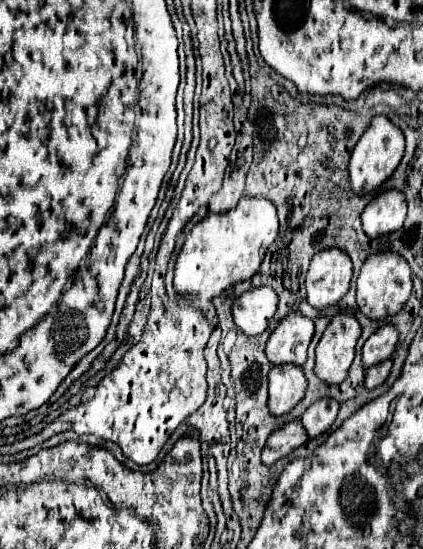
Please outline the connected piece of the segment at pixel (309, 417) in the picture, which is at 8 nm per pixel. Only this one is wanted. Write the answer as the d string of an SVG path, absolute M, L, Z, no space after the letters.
M325 399L311 405L301 419L309 439L317 439L319 435L323 435L337 419L337 411L339 411L339 403L327 403Z

